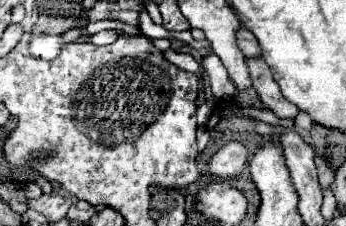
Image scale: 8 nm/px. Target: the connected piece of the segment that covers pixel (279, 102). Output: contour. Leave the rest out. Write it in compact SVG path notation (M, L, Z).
M245 58L245 64L251 74L253 88L257 90L259 98L265 102L269 110L273 110L279 118L295 118L299 108L281 96L281 90L277 88L277 82L271 76L269 66L265 64L263 58Z

